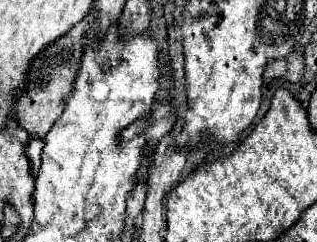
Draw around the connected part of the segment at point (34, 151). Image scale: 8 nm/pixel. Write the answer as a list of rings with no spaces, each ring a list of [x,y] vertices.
[[[31,139],[29,141],[29,161],[31,161],[33,175],[37,173],[39,165],[41,165],[41,149],[43,149],[43,141],[41,139]]]

